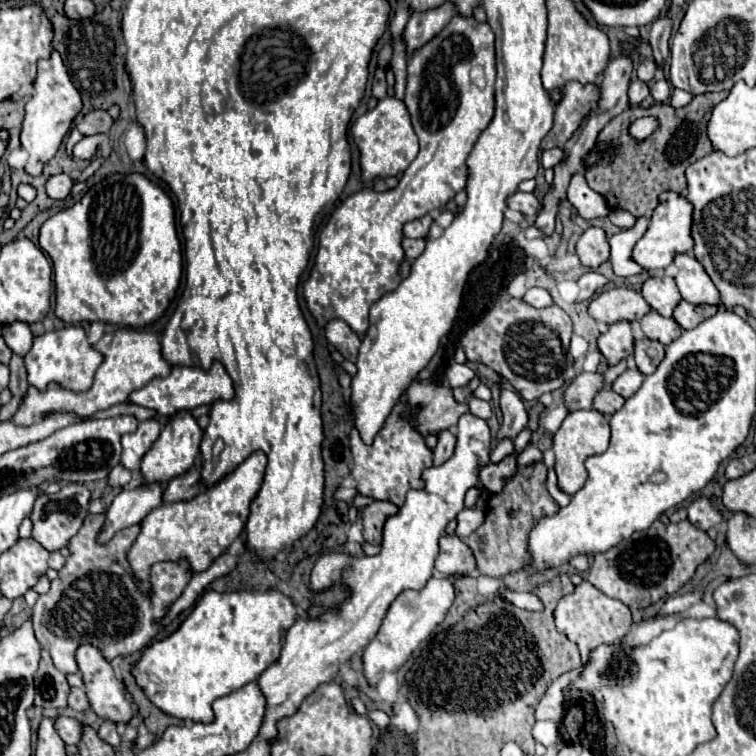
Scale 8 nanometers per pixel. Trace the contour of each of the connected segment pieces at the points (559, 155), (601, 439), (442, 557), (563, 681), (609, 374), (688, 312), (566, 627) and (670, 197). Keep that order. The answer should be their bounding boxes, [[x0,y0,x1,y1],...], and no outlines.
[[542,148,566,168],[552,410,610,494],[436,536,476,576],[536,668,582,722],[604,360,628,388],[672,300,718,330],[556,580,632,664],[632,192,694,270]]

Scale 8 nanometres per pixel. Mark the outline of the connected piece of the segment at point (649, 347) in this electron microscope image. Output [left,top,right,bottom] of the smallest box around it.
[634,338,664,376]

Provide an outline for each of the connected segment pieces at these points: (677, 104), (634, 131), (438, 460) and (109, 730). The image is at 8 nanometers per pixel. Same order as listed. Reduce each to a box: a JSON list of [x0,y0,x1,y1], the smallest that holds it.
[[670,90,692,108],[630,118,658,140],[434,430,456,464],[98,720,120,750]]

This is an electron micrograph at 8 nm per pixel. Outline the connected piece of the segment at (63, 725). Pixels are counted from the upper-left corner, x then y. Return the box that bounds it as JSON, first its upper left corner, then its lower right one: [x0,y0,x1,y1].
[56,716,84,746]

